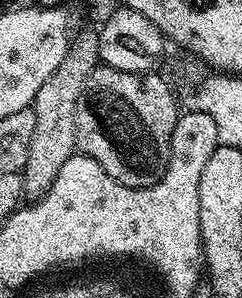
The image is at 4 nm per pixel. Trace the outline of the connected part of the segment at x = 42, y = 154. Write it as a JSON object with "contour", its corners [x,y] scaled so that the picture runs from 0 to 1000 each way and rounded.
{"contour":[[[322,107],[285,151],[277,185],[260,185],[260,211],[211,238],[211,265],[161,292],[132,346],[145,386],[145,453],[128,453],[128,493],[112,507],[112,560],[95,587],[95,648],[107,664],[174,661],[227,607],[227,587],[322,510],[310,453],[310,372],[326,346],[326,319],[360,279],[360,252],[393,238],[413,191],[413,144],[397,107]]]}

